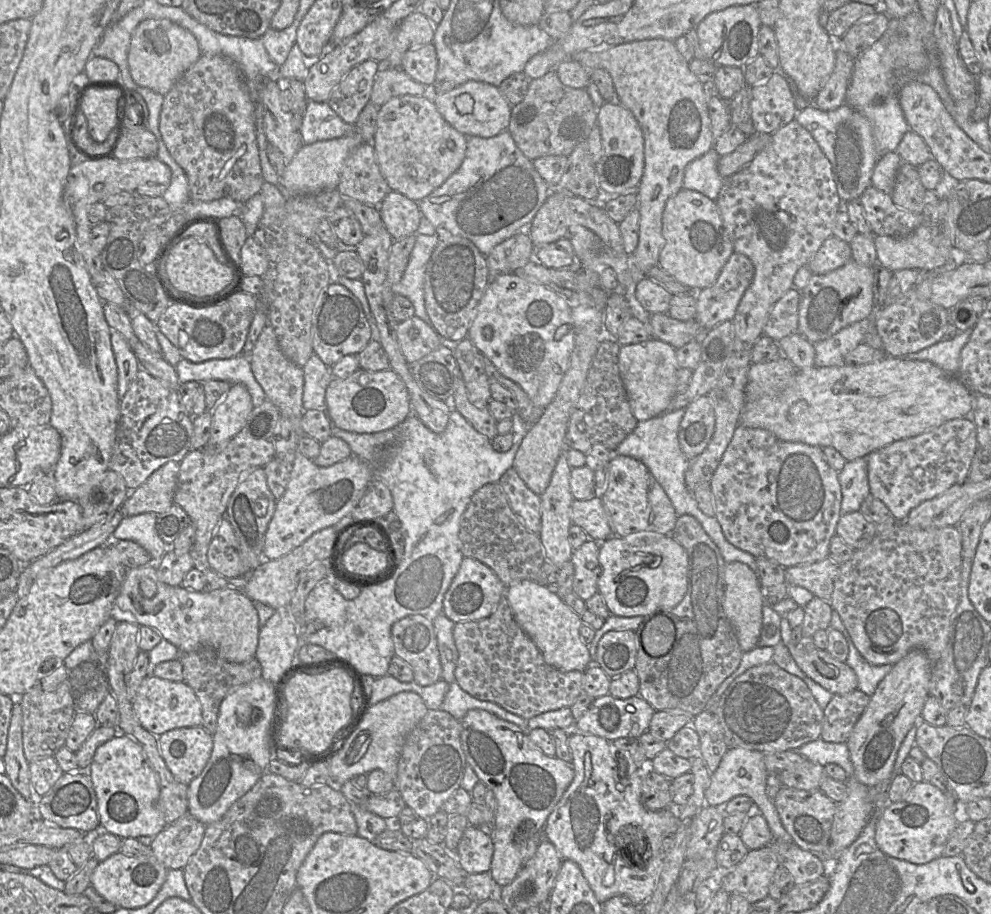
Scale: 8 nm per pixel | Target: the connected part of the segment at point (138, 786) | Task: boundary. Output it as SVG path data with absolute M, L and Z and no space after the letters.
M128 735L113 737L96 749L86 774L96 793L100 825L121 839L155 837L167 825L159 809L159 781L143 747Z

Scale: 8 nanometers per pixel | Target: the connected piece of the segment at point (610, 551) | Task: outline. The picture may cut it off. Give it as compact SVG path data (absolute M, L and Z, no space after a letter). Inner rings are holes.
M649 534L645 541L627 541L624 537L611 536L606 541L600 542L599 563L601 564L601 575L598 579L598 593L600 593L611 613L619 617L646 616L655 611L672 609L678 605L686 595L688 590L688 555L687 551L671 535ZM656 558L661 558L661 563L656 568L650 568L648 565ZM640 564L647 564L640 571L633 571L633 567Z

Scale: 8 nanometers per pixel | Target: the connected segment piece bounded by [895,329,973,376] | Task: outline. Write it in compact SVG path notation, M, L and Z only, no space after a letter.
M968 329L963 332L958 332L951 340L940 340L919 352L895 358L928 361L938 366L946 373L958 376L960 353L969 340L972 331L973 329Z

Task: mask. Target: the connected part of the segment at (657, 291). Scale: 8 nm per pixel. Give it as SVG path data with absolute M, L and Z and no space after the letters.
M645 276L636 284L634 296L639 309L649 316L667 313L672 294L661 284Z

